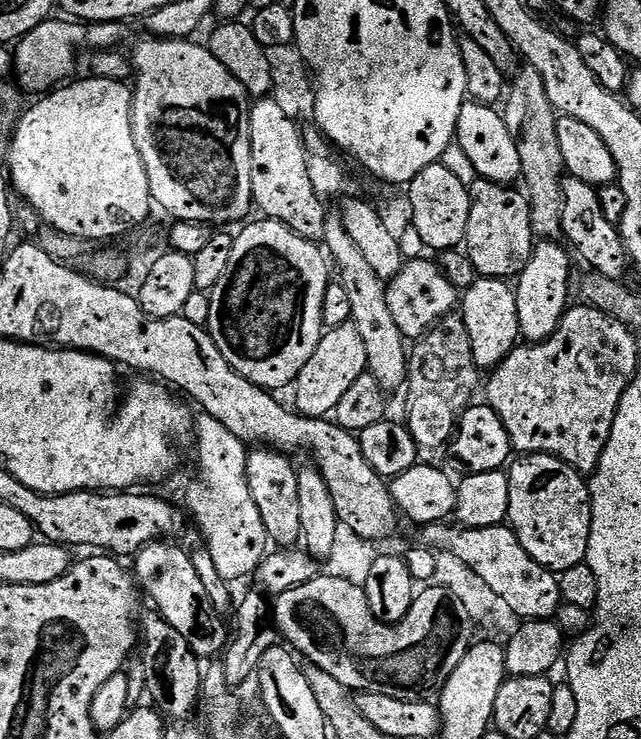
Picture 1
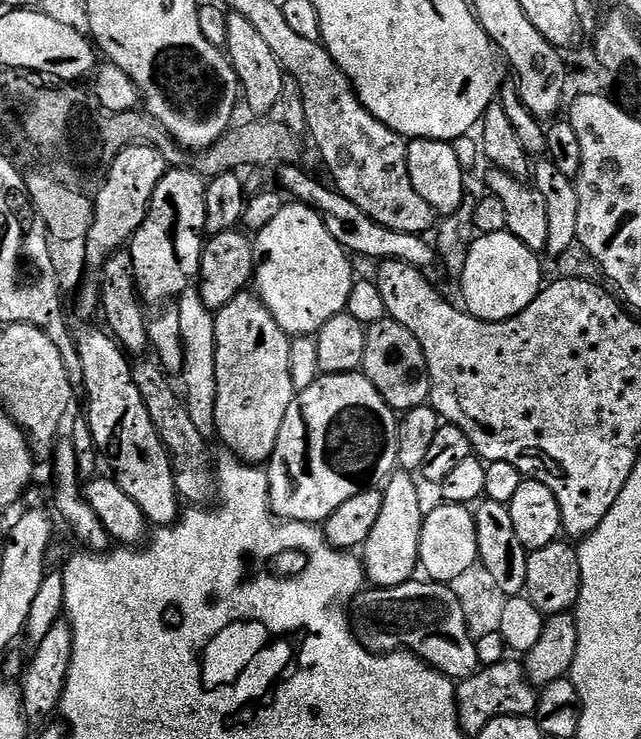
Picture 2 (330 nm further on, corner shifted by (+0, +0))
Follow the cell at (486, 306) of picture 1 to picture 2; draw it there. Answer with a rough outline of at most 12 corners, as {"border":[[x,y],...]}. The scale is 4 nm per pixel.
{"border":[[506,230],[477,235],[458,278],[463,307],[490,322],[522,314],[545,283]]}

